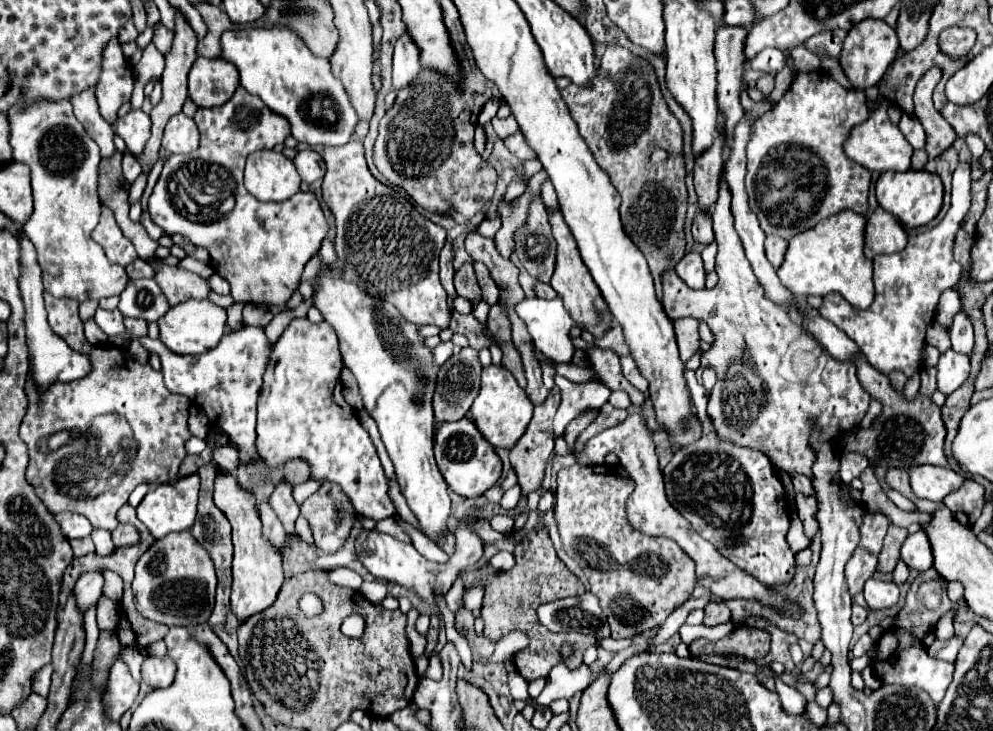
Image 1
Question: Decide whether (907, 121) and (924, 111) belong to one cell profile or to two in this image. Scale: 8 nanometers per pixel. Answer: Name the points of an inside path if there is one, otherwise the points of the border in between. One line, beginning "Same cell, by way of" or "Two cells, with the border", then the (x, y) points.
Two cells, with the border (913, 114), (915, 117), (917, 117), (917, 119), (919, 119), (921, 125), (923, 125), (924, 130), (926, 131), (925, 150)

